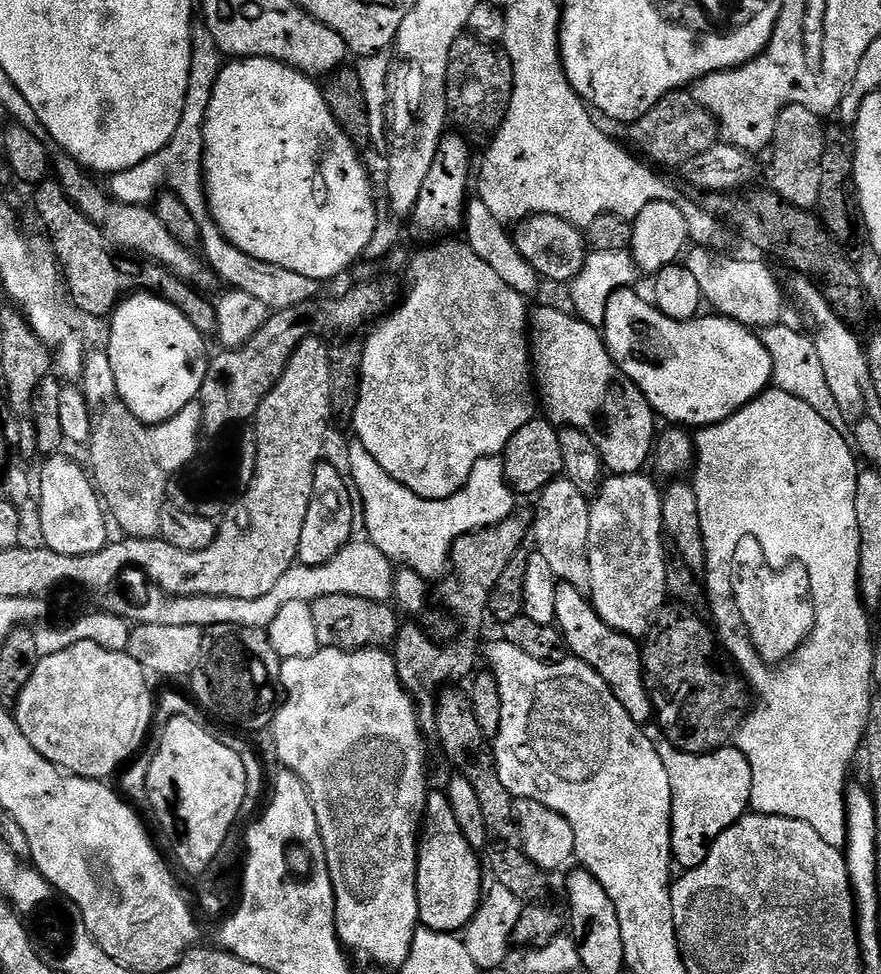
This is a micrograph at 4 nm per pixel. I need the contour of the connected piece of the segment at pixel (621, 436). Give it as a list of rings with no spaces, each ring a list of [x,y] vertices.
[[[542,306],[529,313],[529,347],[533,366],[533,379],[543,415],[553,424],[577,428],[594,442],[602,460],[603,467],[611,475],[630,475],[641,473],[644,464],[651,459],[655,437],[656,415],[645,396],[612,360],[604,344],[601,331],[579,317]]]

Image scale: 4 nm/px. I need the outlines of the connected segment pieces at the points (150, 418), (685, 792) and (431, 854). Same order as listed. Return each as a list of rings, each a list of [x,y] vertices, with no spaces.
[[[138,292],[124,297],[110,317],[106,351],[111,369],[114,370],[116,396],[146,426],[155,426],[174,418],[178,410],[197,403],[202,382],[208,373],[209,353],[204,353],[205,337],[192,325],[190,318],[182,314],[170,302],[151,292]]]
[[[660,738],[655,741],[658,754],[662,758],[662,766],[666,766],[666,774],[670,774],[670,790],[672,791],[672,859],[677,865],[681,864],[681,869],[697,868],[703,860],[708,857],[708,849],[712,843],[720,837],[722,833],[729,828],[731,824],[737,824],[739,820],[749,811],[752,802],[752,771],[750,762],[735,746],[725,746],[710,752],[705,752],[703,756],[695,756],[693,752],[680,752],[670,741]]]
[[[429,791],[416,854],[418,914],[423,927],[435,932],[456,934],[475,918],[486,887],[486,879],[480,873],[482,860],[476,856],[479,856],[477,849],[472,848],[462,834],[447,795],[443,791]]]

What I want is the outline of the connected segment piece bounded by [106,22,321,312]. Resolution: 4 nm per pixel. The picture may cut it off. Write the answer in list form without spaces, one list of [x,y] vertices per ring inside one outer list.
[[[197,23],[192,30],[192,57],[190,82],[186,86],[186,106],[182,106],[182,118],[178,122],[178,130],[174,130],[174,138],[170,138],[168,145],[158,150],[158,154],[146,158],[146,162],[125,172],[111,173],[107,177],[106,191],[113,200],[139,206],[151,205],[157,195],[165,190],[172,192],[183,202],[186,210],[194,214],[200,227],[203,259],[219,279],[221,276],[228,283],[229,289],[258,298],[258,302],[262,302],[262,306],[272,312],[302,306],[308,300],[317,299],[321,295],[318,281],[302,274],[294,274],[294,270],[282,270],[282,266],[270,266],[270,262],[258,262],[248,254],[242,254],[242,250],[238,250],[238,246],[231,244],[222,234],[208,211],[208,193],[204,190],[204,118],[221,67],[222,53],[217,48],[207,24]]]

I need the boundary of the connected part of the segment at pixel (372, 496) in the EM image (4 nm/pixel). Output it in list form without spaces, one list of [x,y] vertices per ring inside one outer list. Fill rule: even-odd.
[[[352,442],[348,448],[348,468],[351,483],[354,485],[355,495],[364,503],[362,508],[362,528],[366,533],[367,539],[382,554],[386,554],[389,560],[399,562],[401,565],[413,568],[414,571],[424,577],[425,581],[432,582],[432,579],[443,577],[450,564],[452,554],[452,544],[458,538],[462,538],[468,532],[477,532],[480,528],[491,528],[494,524],[501,524],[503,520],[509,519],[516,508],[517,497],[514,495],[507,475],[504,471],[503,463],[495,456],[482,458],[474,466],[470,478],[464,483],[464,487],[458,489],[453,496],[445,500],[427,500],[418,494],[414,494],[406,486],[402,486],[358,442]]]

